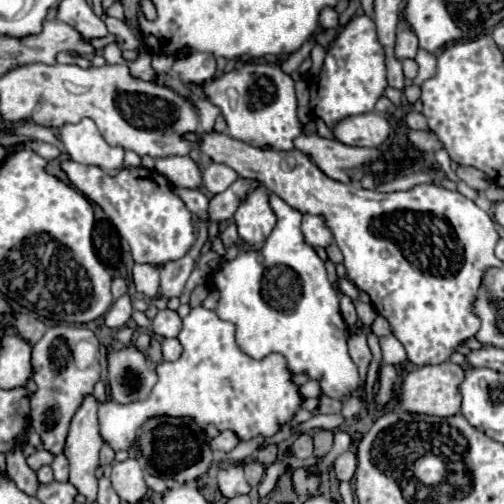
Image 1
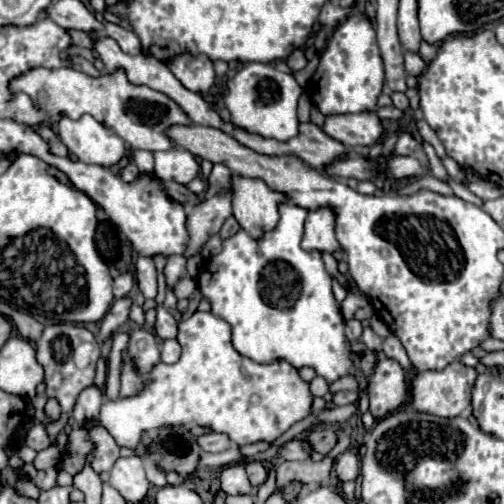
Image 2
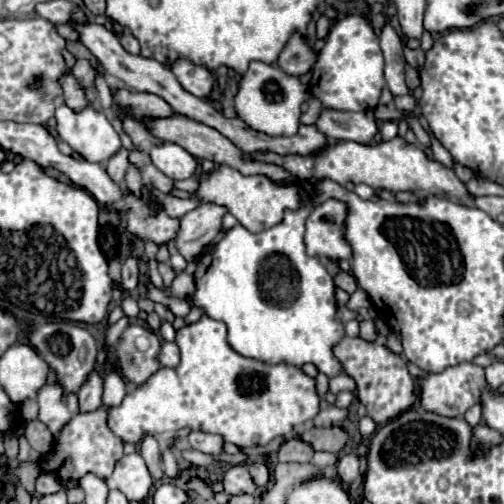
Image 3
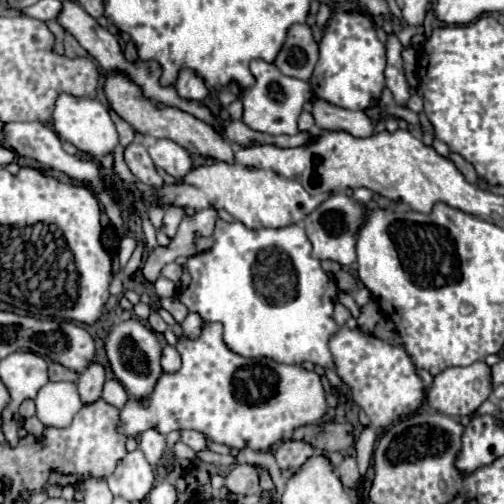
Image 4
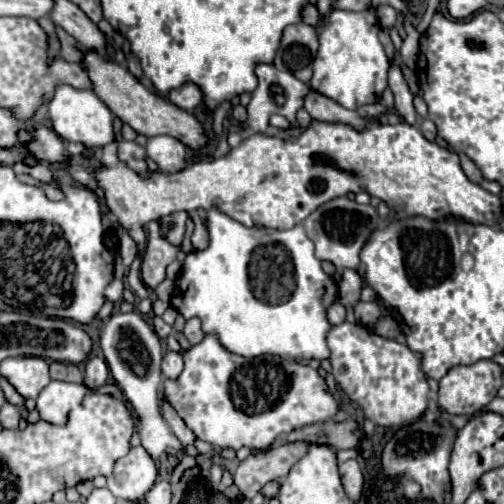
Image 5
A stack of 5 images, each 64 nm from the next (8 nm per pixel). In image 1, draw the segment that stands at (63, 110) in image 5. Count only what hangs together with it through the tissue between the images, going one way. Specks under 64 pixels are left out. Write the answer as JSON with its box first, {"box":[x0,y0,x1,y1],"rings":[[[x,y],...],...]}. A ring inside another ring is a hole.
{"box":[60,118,124,170],"rings":[[[84,118],[78,124],[64,124],[60,128],[60,140],[68,156],[80,164],[94,164],[104,170],[122,166],[124,148],[110,146],[90,118]]]}

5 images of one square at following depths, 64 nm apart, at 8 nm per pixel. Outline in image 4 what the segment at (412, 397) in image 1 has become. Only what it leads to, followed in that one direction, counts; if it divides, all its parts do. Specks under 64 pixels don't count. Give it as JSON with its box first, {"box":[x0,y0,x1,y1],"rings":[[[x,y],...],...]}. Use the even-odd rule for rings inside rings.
{"box":[426,360,494,418],"rings":[[[480,360],[464,368],[446,368],[440,376],[434,376],[434,384],[426,392],[426,398],[428,398],[428,404],[440,414],[460,418],[476,412],[490,398],[492,392],[494,392],[494,384],[490,378],[490,366]]]}

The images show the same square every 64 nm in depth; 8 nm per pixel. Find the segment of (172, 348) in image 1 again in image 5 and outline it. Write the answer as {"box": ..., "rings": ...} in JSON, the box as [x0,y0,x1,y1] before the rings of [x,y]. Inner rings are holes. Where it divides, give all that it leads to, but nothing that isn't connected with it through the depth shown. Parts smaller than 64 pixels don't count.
{"box":[162,352,184,380],"rings":[[[166,352],[164,360],[162,360],[162,374],[170,380],[176,380],[180,376],[182,368],[184,368],[182,356],[178,352]]]}

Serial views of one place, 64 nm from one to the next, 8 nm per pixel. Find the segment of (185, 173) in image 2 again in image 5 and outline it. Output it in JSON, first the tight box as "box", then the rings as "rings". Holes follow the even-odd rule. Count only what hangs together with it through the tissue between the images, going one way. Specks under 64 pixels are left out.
{"box":[146,136,186,172],"rings":[[[154,136],[146,144],[146,154],[166,172],[178,172],[186,166],[186,146],[172,136]]]}

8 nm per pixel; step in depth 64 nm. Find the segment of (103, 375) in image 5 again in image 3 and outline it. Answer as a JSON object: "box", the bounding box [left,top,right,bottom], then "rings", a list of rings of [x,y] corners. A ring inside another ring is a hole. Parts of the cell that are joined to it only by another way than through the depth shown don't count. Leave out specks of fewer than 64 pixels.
{"box":[78,370,104,412],"rings":[[[92,370],[86,378],[86,382],[80,386],[78,390],[78,400],[80,400],[80,412],[88,412],[88,410],[96,410],[98,406],[102,406],[102,382],[104,378]]]}

